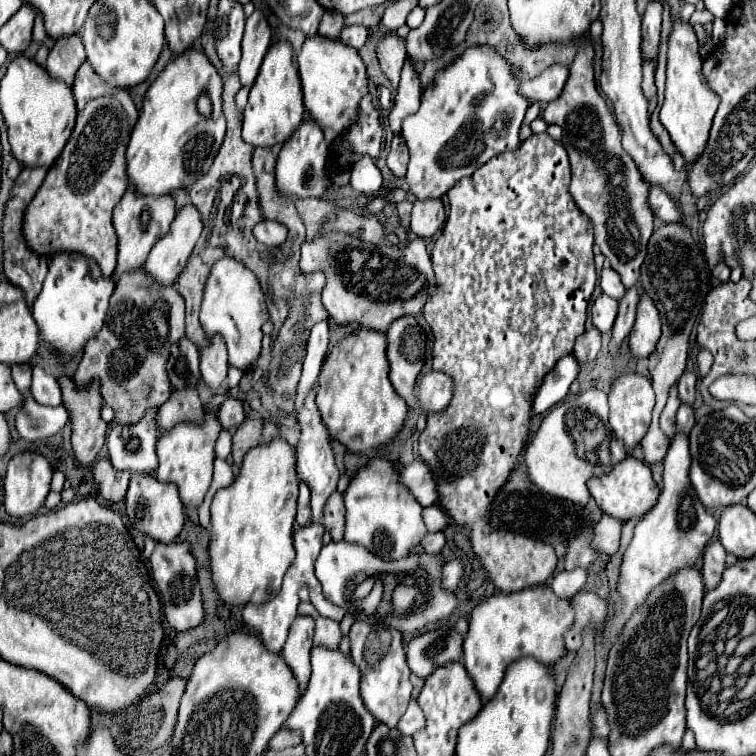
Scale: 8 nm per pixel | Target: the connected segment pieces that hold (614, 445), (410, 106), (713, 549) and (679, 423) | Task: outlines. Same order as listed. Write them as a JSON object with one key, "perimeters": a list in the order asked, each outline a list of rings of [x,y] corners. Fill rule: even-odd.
{"perimeters":[[[[612,437],[610,440],[610,456],[611,456],[611,465],[614,466],[618,462],[626,458],[626,452],[624,452],[624,446],[618,444],[618,440],[615,437]]],[[[408,60],[402,68],[402,76],[400,76],[400,86],[396,90],[396,98],[394,98],[394,108],[390,112],[390,128],[394,134],[400,132],[400,124],[408,114],[414,114],[420,108],[420,94],[422,94],[422,86],[418,80],[418,72],[414,68],[414,64]]],[[[712,540],[706,546],[704,558],[702,558],[702,578],[704,578],[706,590],[712,590],[720,582],[720,576],[722,576],[722,572],[726,568],[724,558],[726,558],[724,548],[720,546],[718,540]]],[[[682,404],[678,410],[678,416],[676,416],[676,430],[688,434],[692,430],[692,426],[694,426],[694,410],[690,406]]]]}

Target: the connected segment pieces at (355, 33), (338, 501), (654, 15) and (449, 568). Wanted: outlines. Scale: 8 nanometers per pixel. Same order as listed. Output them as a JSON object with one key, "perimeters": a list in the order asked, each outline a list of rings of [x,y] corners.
{"perimeters":[[[[346,26],[340,34],[340,40],[356,50],[360,50],[368,40],[368,28],[364,26]]],[[[334,492],[328,498],[328,504],[324,506],[324,520],[320,522],[332,540],[340,540],[344,532],[344,502],[340,496],[342,494]]],[[[650,2],[642,14],[642,54],[644,58],[656,58],[660,46],[660,24],[662,6],[660,2]]],[[[452,560],[448,564],[444,564],[444,570],[442,570],[442,586],[446,590],[456,590],[458,588],[458,582],[462,580],[464,576],[464,564],[460,560]]]]}

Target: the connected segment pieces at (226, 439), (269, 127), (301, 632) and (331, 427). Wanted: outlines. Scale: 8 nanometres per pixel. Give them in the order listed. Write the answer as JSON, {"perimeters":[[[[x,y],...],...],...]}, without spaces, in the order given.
{"perimeters":[[[[222,430],[216,442],[216,458],[222,458],[222,460],[228,458],[230,448],[232,448],[232,436],[228,430]]],[[[276,42],[264,56],[260,76],[250,90],[248,104],[244,108],[242,138],[252,146],[274,146],[286,142],[304,118],[304,104],[300,92],[300,76],[294,64],[294,50],[290,42]]],[[[296,616],[292,622],[292,628],[288,630],[288,640],[282,648],[282,656],[290,670],[294,672],[294,678],[298,680],[300,692],[304,692],[308,678],[310,678],[310,650],[312,650],[312,636],[314,636],[314,624],[310,616]]],[[[368,328],[346,334],[324,360],[316,404],[330,436],[350,452],[366,452],[388,444],[404,424],[406,402],[394,392],[388,370],[386,336]]]]}

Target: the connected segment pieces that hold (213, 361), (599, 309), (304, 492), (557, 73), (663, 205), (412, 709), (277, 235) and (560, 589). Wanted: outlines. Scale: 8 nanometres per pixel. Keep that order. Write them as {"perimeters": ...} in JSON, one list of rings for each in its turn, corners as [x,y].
{"perimeters":[[[[222,336],[208,338],[208,344],[200,348],[200,374],[208,388],[218,388],[226,380],[228,354]]],[[[600,296],[592,306],[592,324],[596,324],[600,334],[606,334],[612,330],[616,314],[618,314],[618,300]]],[[[300,482],[300,496],[298,496],[298,514],[296,524],[306,526],[310,522],[310,490],[304,482]]],[[[554,64],[552,68],[546,68],[540,76],[532,80],[522,80],[520,94],[526,96],[530,102],[552,102],[560,96],[560,90],[564,90],[564,84],[568,80],[568,68],[562,64]]],[[[650,186],[650,208],[654,216],[658,216],[662,222],[680,222],[682,220],[682,208],[680,204],[658,186]]],[[[410,700],[410,706],[408,706],[406,714],[400,718],[397,729],[402,732],[402,735],[413,737],[422,728],[424,728],[424,714],[422,714],[418,702]]],[[[262,220],[256,228],[254,228],[254,236],[258,242],[262,242],[264,246],[272,246],[272,248],[282,248],[286,244],[288,238],[288,228],[284,228],[278,222],[270,222],[270,220]]],[[[572,570],[572,572],[560,572],[554,576],[550,588],[558,598],[572,598],[576,592],[580,592],[586,584],[586,574],[582,570]]]]}

